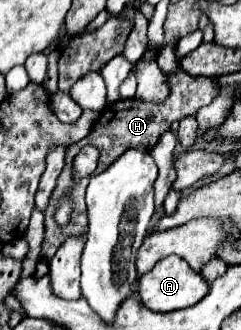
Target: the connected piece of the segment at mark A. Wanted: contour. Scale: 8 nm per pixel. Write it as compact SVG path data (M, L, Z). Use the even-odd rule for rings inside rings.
M169 255L157 261L157 265L149 273L145 273L139 279L139 283L141 283L141 289L139 289L141 301L155 311L175 311L175 309L191 307L197 301L201 301L209 291L209 283L201 277L201 273L193 271L181 257L175 257L175 255Z

